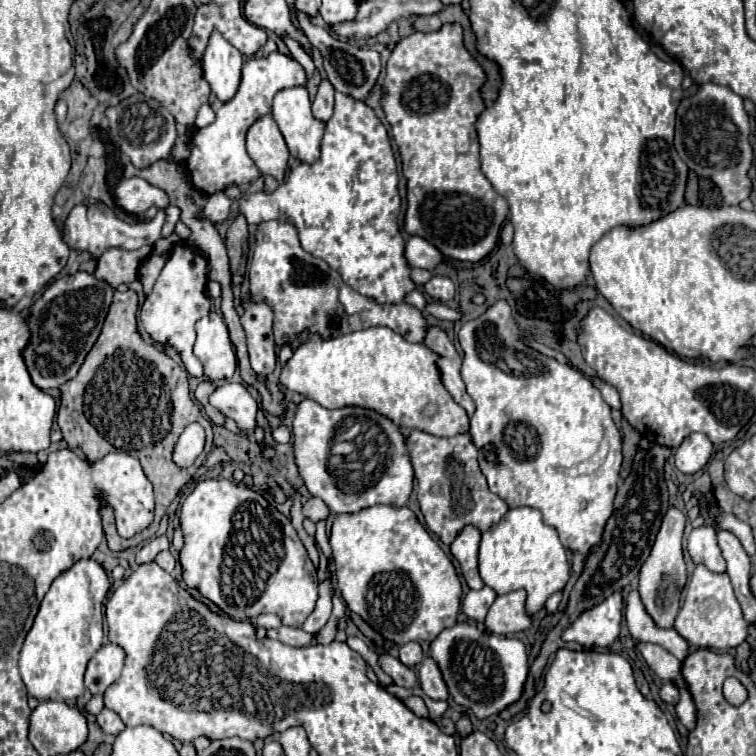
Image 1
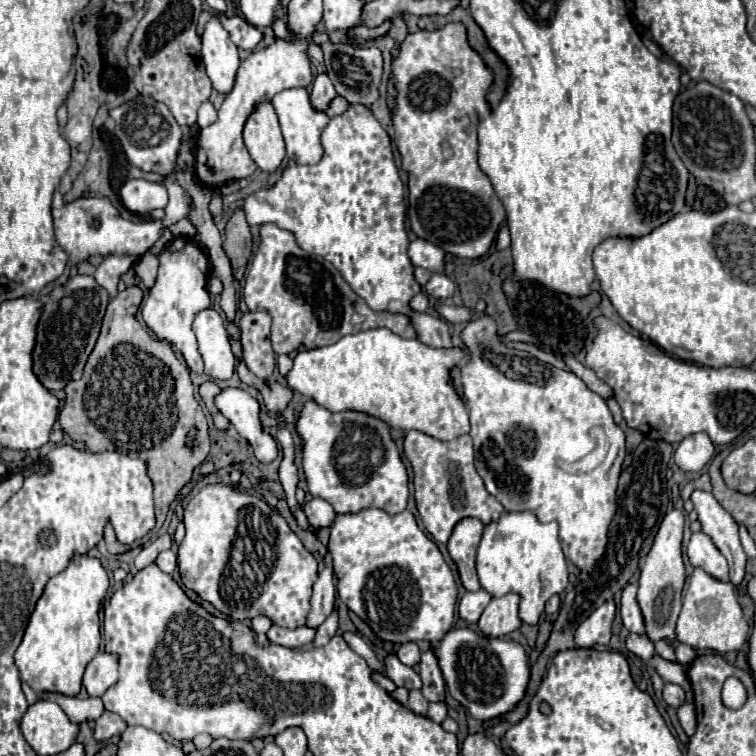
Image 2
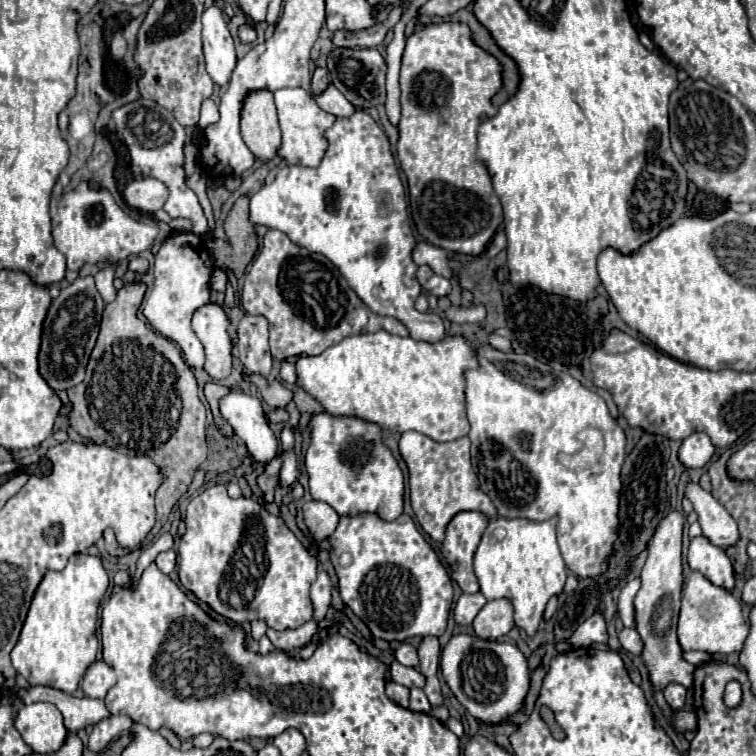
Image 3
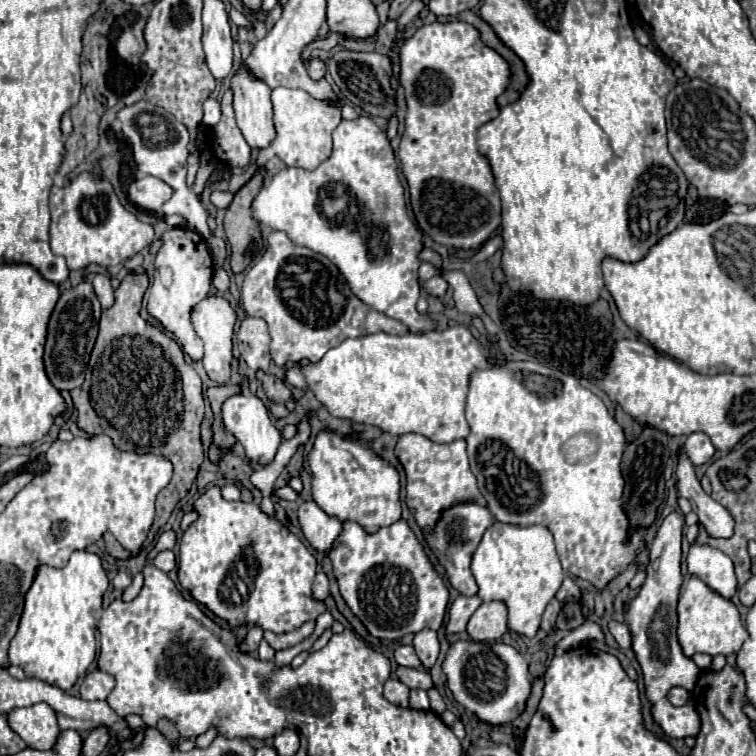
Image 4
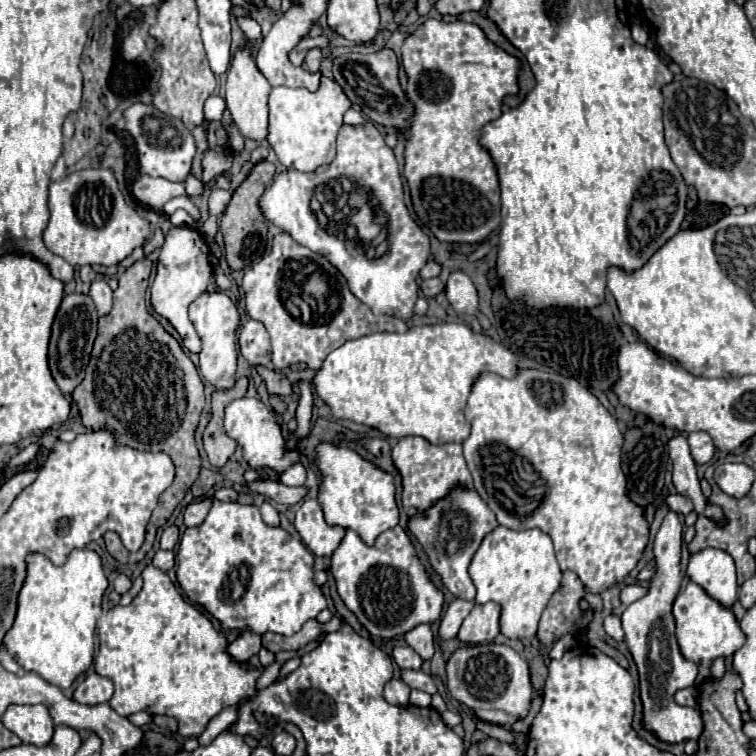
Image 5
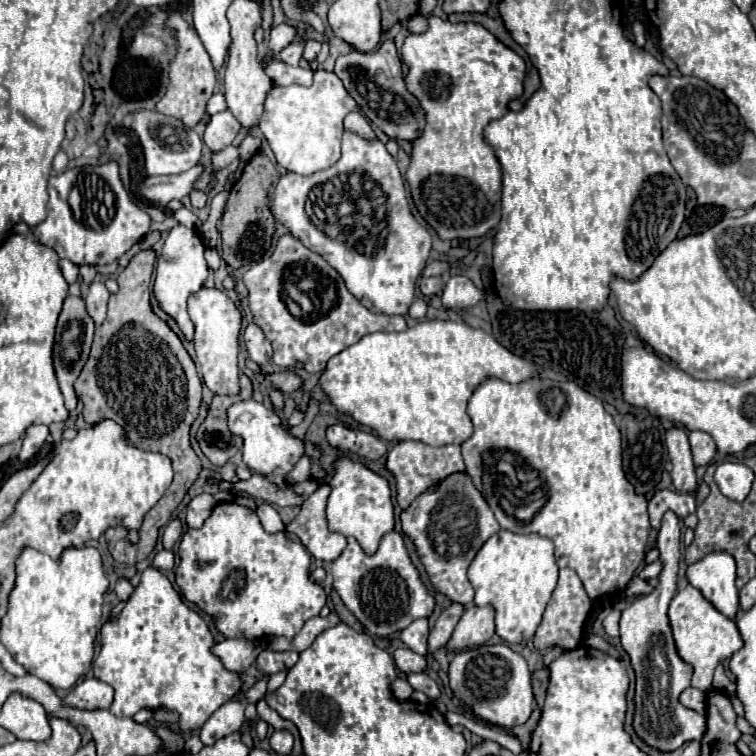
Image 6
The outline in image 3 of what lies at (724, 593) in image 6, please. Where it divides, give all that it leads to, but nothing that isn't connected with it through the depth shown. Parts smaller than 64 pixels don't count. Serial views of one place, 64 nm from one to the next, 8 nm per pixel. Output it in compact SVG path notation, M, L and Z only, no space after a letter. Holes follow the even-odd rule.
M698 536L690 542L688 564L692 570L698 570L708 580L712 580L712 584L716 584L720 588L728 588L728 592L734 590L736 576L734 576L732 562L726 556L726 552L722 548L716 548L714 544L710 544L708 538Z

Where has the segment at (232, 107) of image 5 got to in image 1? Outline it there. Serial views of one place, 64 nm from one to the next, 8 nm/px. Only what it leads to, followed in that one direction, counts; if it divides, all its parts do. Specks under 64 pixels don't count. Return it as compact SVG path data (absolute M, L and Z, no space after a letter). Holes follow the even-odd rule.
M270 112L260 116L260 120L256 120L252 128L248 128L246 146L250 158L256 162L262 174L274 176L276 180L284 178L286 164L288 164L288 148Z

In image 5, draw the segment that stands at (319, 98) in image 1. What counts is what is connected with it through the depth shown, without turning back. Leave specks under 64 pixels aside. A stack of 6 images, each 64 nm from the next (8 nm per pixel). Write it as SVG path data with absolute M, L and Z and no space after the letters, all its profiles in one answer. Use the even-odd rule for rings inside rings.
M312 48L312 50L308 50L304 62L306 62L310 72L318 72L320 70L320 60L322 60L322 50L320 48Z

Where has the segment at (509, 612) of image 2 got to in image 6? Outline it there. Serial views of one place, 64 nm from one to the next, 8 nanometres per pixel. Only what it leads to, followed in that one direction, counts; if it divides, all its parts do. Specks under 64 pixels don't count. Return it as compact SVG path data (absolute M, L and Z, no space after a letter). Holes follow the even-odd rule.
M468 606L458 620L452 638L446 644L448 652L460 652L466 648L482 646L494 636L494 610Z

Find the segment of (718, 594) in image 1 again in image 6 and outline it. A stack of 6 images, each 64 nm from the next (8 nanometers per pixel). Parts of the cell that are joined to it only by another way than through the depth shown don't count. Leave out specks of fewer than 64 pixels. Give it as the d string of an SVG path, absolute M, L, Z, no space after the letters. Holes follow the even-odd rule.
M686 586L682 592L678 592L668 608L670 628L674 634L678 656L694 666L694 688L706 692L712 686L712 676L718 664L728 660L734 652L742 648L742 638L736 628L734 620L728 620L722 616L694 586Z

